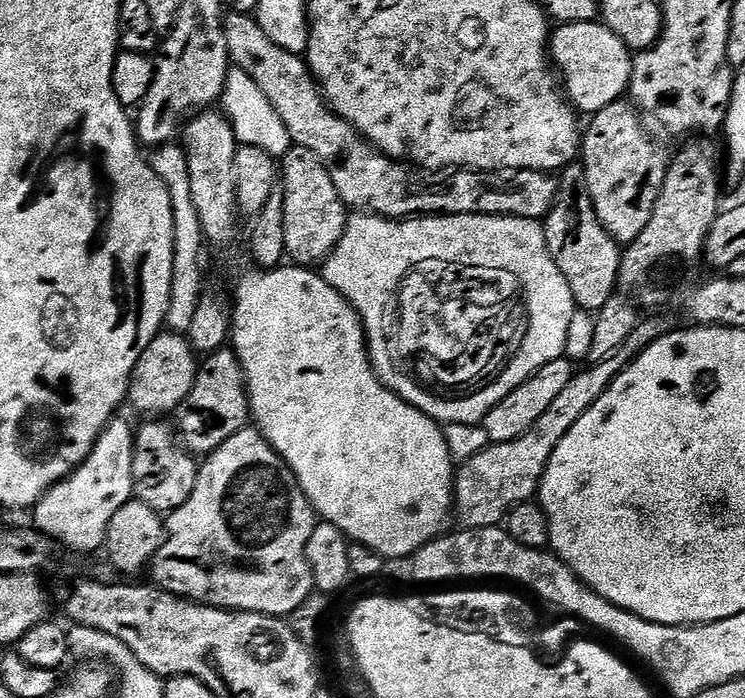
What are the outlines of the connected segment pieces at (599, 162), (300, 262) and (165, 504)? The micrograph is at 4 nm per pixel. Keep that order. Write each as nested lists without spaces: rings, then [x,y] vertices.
[[[617,102],[595,112],[582,132],[582,163],[592,205],[598,214],[598,222],[602,222],[602,226],[621,246],[631,244],[638,234],[642,234],[642,230],[646,230],[646,222],[650,222],[650,214],[654,214],[654,202],[658,202],[670,163],[669,153],[664,153],[648,137],[640,119],[641,113],[631,103]]]
[[[289,147],[289,152],[282,156],[282,187],[285,196],[286,210],[286,250],[287,259],[296,266],[320,266],[327,260],[328,255],[338,246],[342,234],[348,225],[350,210],[340,200],[338,189],[334,186],[334,178],[330,174],[328,167],[318,158],[318,154],[313,154],[311,150],[305,148]]]
[[[156,418],[151,422],[144,422],[141,428],[135,429],[136,446],[134,448],[134,486],[132,487],[135,499],[140,500],[146,506],[150,506],[156,512],[167,514],[178,510],[194,494],[194,482],[198,471],[198,460],[188,449],[178,443],[177,433],[163,419]]]

